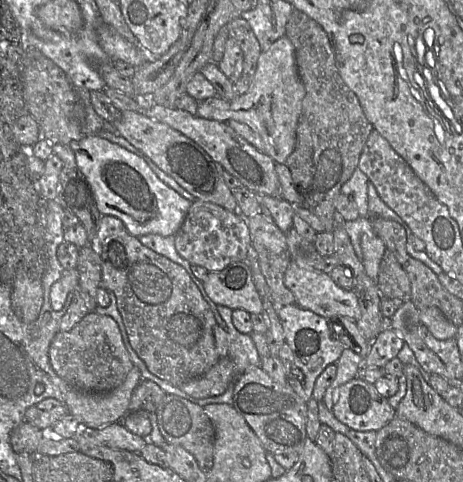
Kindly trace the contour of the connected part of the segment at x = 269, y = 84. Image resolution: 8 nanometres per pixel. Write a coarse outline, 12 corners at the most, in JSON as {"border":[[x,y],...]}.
{"border":[[284,35],[261,51],[253,81],[233,100],[203,102],[236,120],[285,164],[305,93]]}

